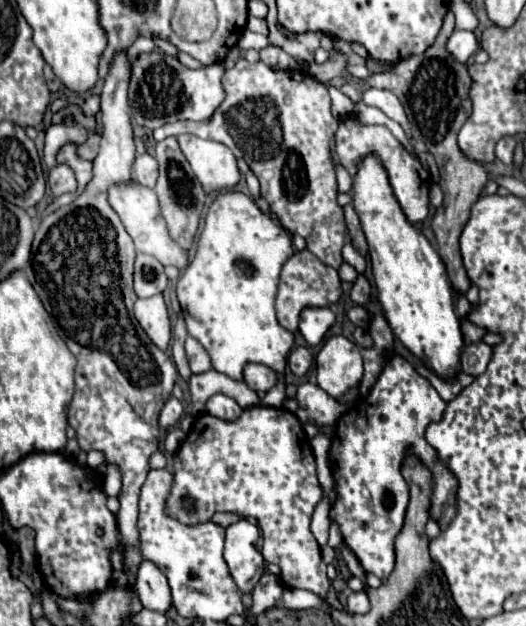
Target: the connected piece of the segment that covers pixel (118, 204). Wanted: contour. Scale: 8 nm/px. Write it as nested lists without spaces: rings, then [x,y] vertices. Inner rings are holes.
[[[136,181],[116,183],[108,189],[108,201],[110,201],[112,209],[120,215],[122,225],[126,227],[128,235],[132,237],[132,241],[136,245],[136,251],[156,257],[162,265],[174,265],[180,271],[188,265],[190,255],[184,253],[184,249],[180,249],[180,245],[176,245],[176,241],[172,241],[172,237],[168,235],[168,229],[164,225],[164,217],[160,213],[158,197],[154,195],[154,191],[150,187],[142,187]]]

